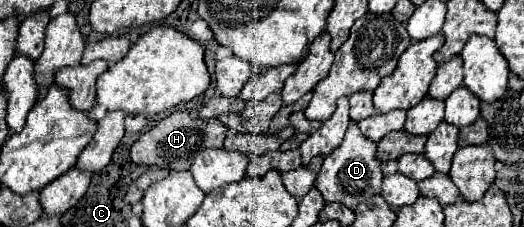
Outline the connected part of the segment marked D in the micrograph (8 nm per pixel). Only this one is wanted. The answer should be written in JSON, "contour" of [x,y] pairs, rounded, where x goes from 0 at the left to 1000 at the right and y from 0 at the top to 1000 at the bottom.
{"contour":[[[670,533],[655,630],[616,700],[616,727],[601,789],[601,824],[613,841],[624,894],[647,885],[658,912],[677,921],[689,885],[727,850],[727,797],[731,744],[727,709],[719,700],[719,639],[712,639],[712,621],[697,621],[697,604],[689,604],[689,568],[681,568],[681,533]]]}

